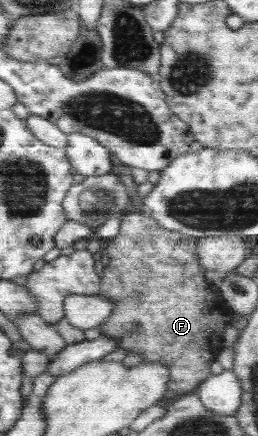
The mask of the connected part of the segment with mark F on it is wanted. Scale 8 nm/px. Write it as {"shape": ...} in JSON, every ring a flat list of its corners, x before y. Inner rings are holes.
{"shape":[[127,212,120,219,116,237,107,241,110,266,101,274,101,297,115,303,112,314,101,325,103,336,116,341,115,349,140,355,142,363,162,363,170,369,163,400,175,401,196,392,200,382,211,375,210,365,216,361,222,345,226,323,222,316,229,313,226,303,214,285,205,279,197,257,196,238,163,229,148,212]]}

